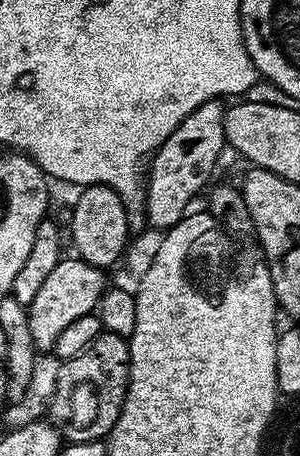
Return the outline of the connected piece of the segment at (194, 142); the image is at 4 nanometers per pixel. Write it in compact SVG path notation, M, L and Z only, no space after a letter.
M221 99L196 106L196 110L192 110L192 114L188 114L188 118L184 118L184 122L180 122L180 126L176 126L176 130L172 130L170 137L153 153L149 161L150 181L146 184L146 220L152 227L161 230L176 227L187 215L189 204L197 198L198 191L211 183L210 175L222 156L222 148L227 147L224 134L226 109L227 105Z

